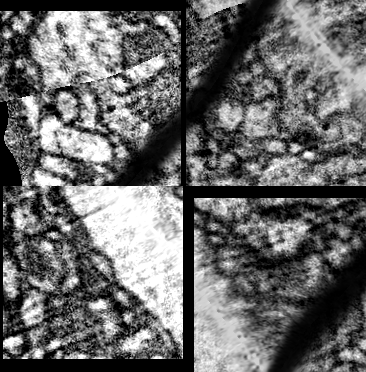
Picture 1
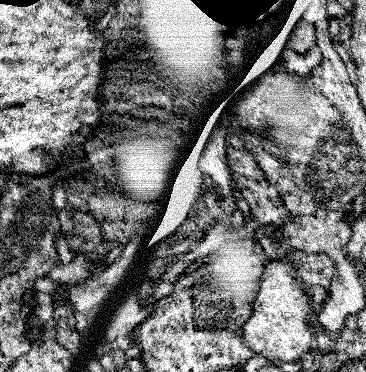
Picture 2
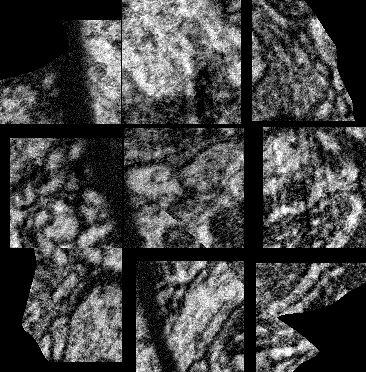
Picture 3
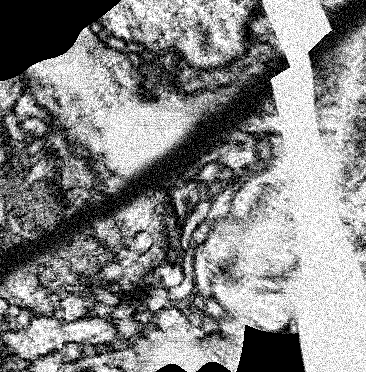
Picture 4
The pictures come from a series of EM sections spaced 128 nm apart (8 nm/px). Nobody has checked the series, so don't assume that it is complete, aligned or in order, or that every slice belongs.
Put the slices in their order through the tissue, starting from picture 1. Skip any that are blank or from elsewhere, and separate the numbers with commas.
1, 4, 2, 3

